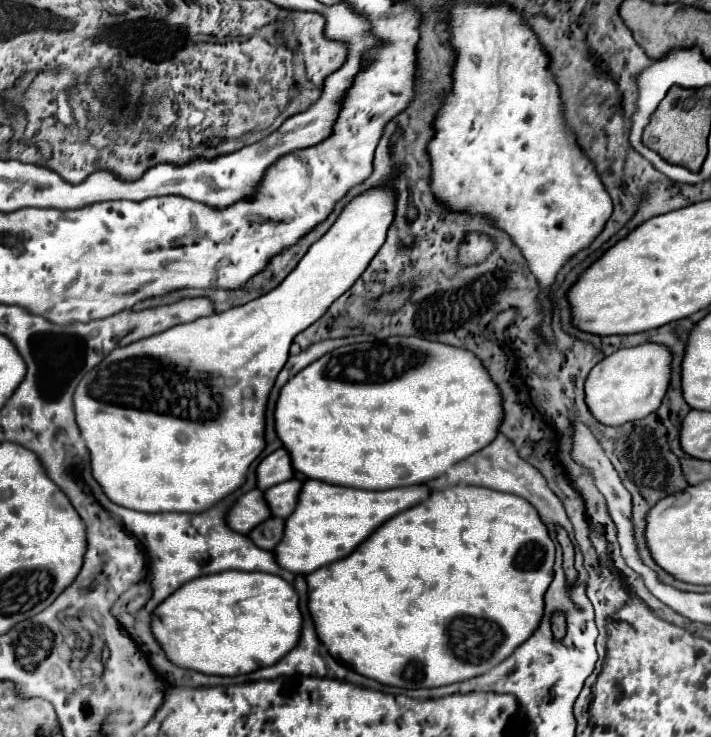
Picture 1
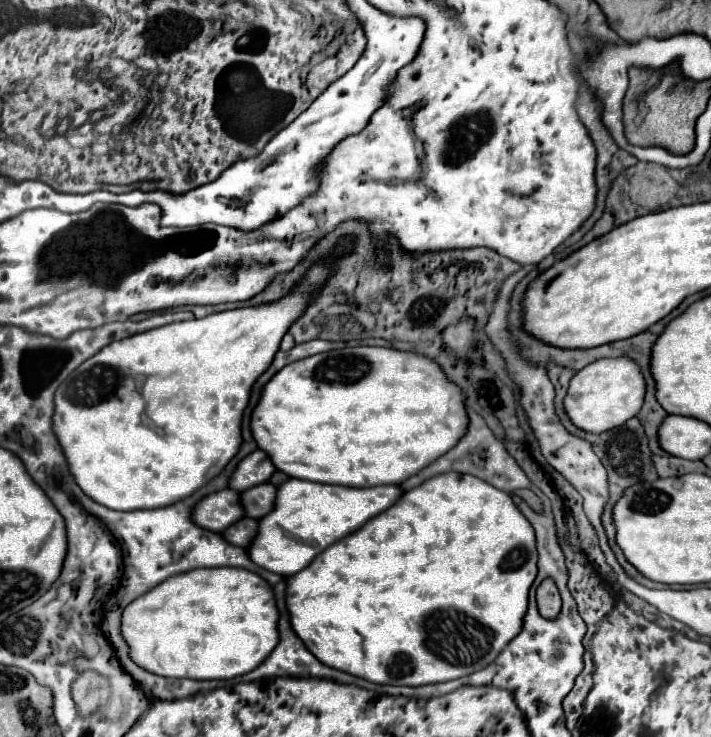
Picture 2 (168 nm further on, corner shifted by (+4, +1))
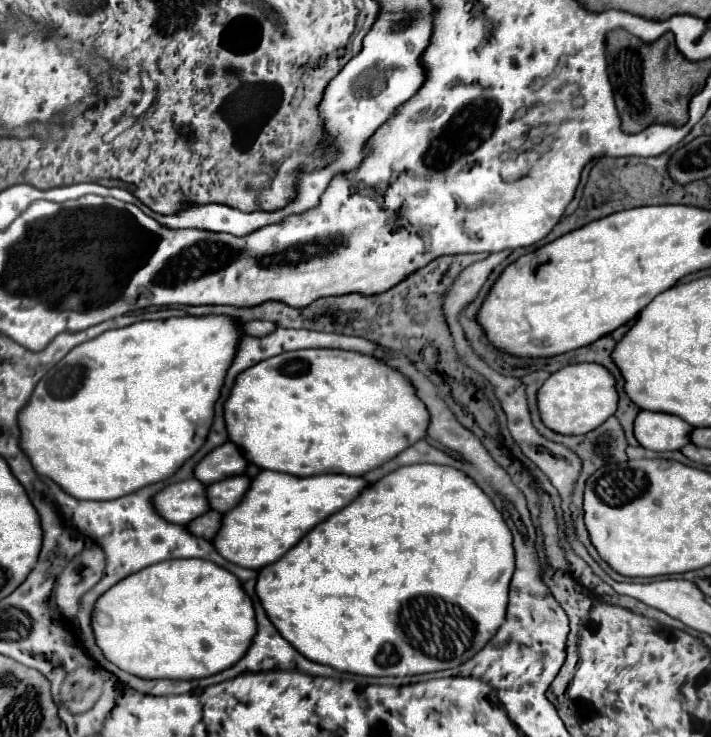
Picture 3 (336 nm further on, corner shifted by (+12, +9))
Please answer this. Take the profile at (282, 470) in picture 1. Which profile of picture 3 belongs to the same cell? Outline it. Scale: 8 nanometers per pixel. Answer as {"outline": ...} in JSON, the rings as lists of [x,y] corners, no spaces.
{"outline":[[[226,442],[222,446],[216,446],[212,452],[208,452],[194,466],[194,478],[204,484],[212,484],[212,482],[224,480],[228,476],[244,474],[246,466],[248,464],[246,464],[242,452],[232,442]]]}

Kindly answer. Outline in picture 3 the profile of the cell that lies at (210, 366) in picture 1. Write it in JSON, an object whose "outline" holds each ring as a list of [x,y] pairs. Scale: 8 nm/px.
{"outline":[[[182,316],[182,318],[168,318],[168,320],[136,322],[126,328],[108,330],[96,336],[94,340],[76,346],[74,350],[68,352],[64,360],[60,360],[54,366],[54,370],[46,378],[42,378],[36,384],[28,404],[20,410],[20,448],[28,456],[36,474],[54,480],[60,488],[64,488],[66,494],[84,500],[114,500],[142,486],[170,478],[184,464],[184,460],[188,460],[206,440],[212,414],[214,414],[214,404],[220,396],[226,370],[232,364],[234,358],[232,352],[236,352],[236,336],[242,336],[242,332],[238,328],[238,322],[228,316]]]}

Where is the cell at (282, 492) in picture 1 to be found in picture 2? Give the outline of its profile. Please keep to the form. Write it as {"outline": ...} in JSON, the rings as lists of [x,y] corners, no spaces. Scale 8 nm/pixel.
{"outline":[[[266,482],[260,486],[254,486],[246,492],[242,492],[244,496],[244,510],[248,512],[248,516],[260,520],[264,518],[268,512],[272,512],[274,502],[276,502],[276,486]]]}

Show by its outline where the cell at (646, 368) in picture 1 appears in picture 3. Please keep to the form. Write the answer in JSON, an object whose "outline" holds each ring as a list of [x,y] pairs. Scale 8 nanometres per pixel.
{"outline":[[[572,364],[554,372],[538,390],[538,414],[546,428],[566,436],[586,434],[616,412],[618,394],[612,374],[600,364]]]}

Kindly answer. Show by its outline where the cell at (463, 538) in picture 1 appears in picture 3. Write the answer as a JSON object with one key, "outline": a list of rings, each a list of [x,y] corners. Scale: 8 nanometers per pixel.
{"outline":[[[416,464],[416,466],[404,466],[398,468],[398,472],[392,472],[392,476],[384,476],[374,484],[368,484],[364,488],[364,492],[360,492],[360,496],[356,496],[356,500],[352,500],[352,504],[348,504],[348,508],[342,508],[340,512],[332,514],[328,520],[316,524],[316,528],[312,528],[306,536],[302,536],[302,540],[292,548],[292,552],[286,552],[278,562],[264,566],[258,572],[258,580],[256,580],[256,594],[266,610],[266,616],[270,618],[270,622],[276,626],[276,630],[282,634],[282,638],[286,642],[290,642],[302,656],[306,656],[312,662],[324,664],[324,666],[332,666],[336,670],[342,672],[350,672],[350,674],[362,674],[362,676],[412,676],[412,674],[426,674],[426,672],[436,672],[436,670],[448,670],[448,668],[456,668],[460,664],[464,664],[466,660],[470,660],[476,652],[480,652],[480,648],[484,648],[484,644],[488,642],[488,636],[492,636],[492,632],[496,632],[496,628],[500,628],[500,624],[504,622],[504,612],[508,606],[508,584],[514,572],[514,548],[512,548],[512,532],[508,532],[508,526],[504,524],[504,518],[500,516],[500,512],[494,508],[492,500],[488,500],[488,496],[484,496],[484,492],[472,484],[472,480],[468,480],[468,476],[464,476],[460,470],[456,468],[448,468],[448,466],[436,466],[436,464]]]}

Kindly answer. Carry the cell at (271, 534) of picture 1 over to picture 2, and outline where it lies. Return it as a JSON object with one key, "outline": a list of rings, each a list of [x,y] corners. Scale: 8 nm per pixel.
{"outline":[[[244,518],[240,520],[240,524],[228,528],[228,532],[224,532],[224,536],[228,536],[230,544],[240,544],[242,548],[248,548],[250,542],[256,538],[258,534],[258,520],[254,518]]]}

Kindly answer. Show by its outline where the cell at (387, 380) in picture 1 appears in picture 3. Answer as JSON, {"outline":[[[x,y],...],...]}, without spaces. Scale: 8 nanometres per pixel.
{"outline":[[[314,348],[282,352],[240,372],[224,402],[224,424],[228,440],[258,468],[292,476],[314,476],[320,472],[362,476],[396,456],[396,452],[408,448],[408,444],[420,440],[420,436],[424,436],[424,424],[428,424],[428,412],[424,412],[424,404],[412,396],[408,380],[396,376],[396,372],[374,356]]]}

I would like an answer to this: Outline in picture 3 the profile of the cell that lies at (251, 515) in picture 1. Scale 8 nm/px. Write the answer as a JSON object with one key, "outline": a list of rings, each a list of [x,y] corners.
{"outline":[[[194,478],[168,484],[152,498],[152,504],[154,510],[168,522],[182,526],[202,516],[204,510],[210,510],[204,496],[204,484]]]}

